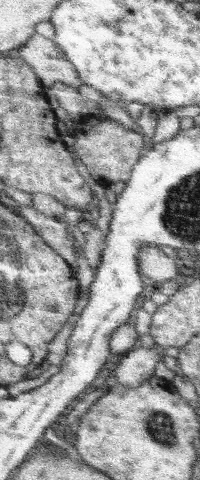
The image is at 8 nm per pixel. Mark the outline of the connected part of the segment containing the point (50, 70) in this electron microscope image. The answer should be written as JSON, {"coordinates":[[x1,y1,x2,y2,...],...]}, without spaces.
{"coordinates":[[37,32,20,52,22,54,17,55,30,63,47,88,55,82,64,82,76,88,84,86,84,80,78,74,79,70,63,55,64,51,53,38]]}

